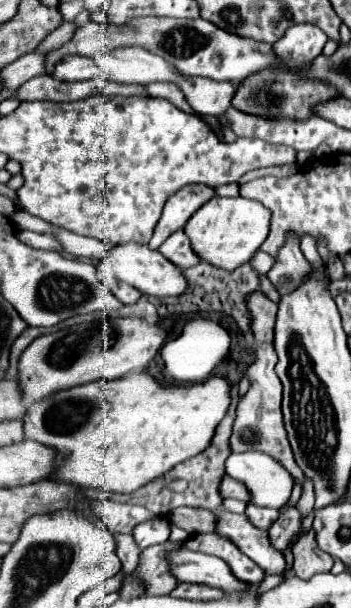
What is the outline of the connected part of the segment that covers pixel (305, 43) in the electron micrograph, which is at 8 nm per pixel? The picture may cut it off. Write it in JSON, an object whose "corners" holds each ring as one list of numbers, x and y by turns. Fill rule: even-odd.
{"corners":[[302,23,302,25,292,25,284,33,282,41,274,43,274,51,282,59,292,61,294,67,300,67,306,65,310,59,314,59,318,53,322,53,326,41,328,37,326,33,322,33,322,29,310,23]]}

